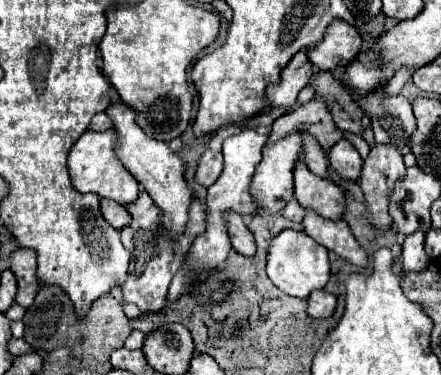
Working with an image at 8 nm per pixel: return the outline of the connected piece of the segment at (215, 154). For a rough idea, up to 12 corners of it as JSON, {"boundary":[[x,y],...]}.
{"boundary":[[205,149],[195,179],[209,187],[223,171],[223,155]]}

